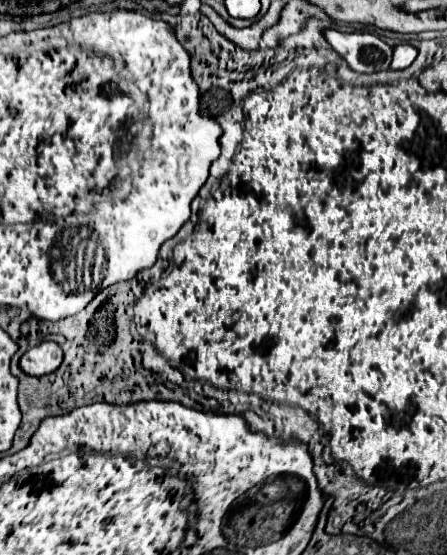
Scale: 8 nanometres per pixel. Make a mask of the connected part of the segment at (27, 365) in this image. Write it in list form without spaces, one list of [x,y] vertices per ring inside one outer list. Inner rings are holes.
[[[42,342],[30,348],[20,358],[20,368],[28,376],[44,376],[54,372],[62,364],[62,348],[56,342]]]

